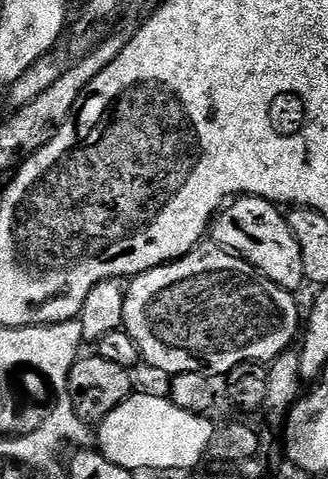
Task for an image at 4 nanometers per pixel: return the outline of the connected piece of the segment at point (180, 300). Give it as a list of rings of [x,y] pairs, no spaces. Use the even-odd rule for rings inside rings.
[[[201,245],[181,259],[135,276],[127,284],[122,327],[138,345],[143,362],[156,371],[165,371],[168,377],[186,373],[226,377],[243,363],[267,365],[297,342],[302,331],[302,307],[300,311],[296,298],[240,256],[215,245]]]

